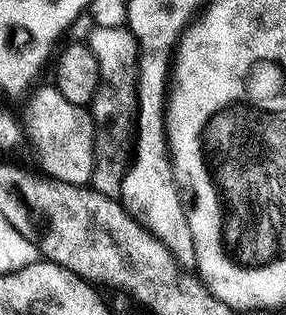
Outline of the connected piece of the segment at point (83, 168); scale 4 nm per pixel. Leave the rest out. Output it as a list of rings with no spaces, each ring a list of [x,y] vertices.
[[[47,84],[41,90],[34,91],[34,98],[29,108],[27,122],[25,120],[25,134],[35,145],[41,161],[47,165],[46,173],[52,179],[74,186],[88,185],[95,177],[96,167],[96,135],[97,127],[90,109],[77,104],[69,104],[65,96]]]

